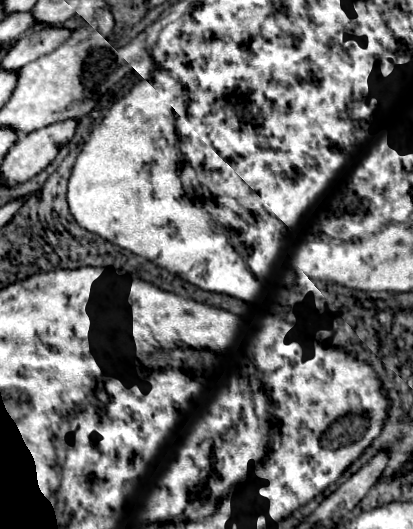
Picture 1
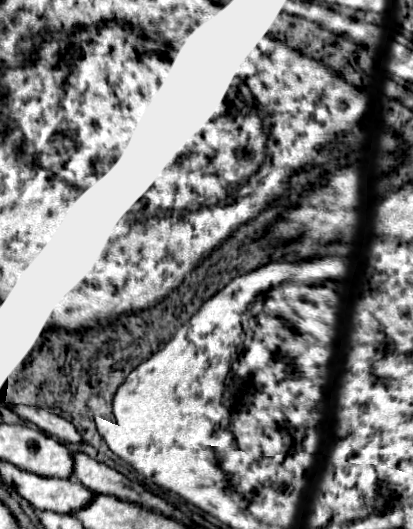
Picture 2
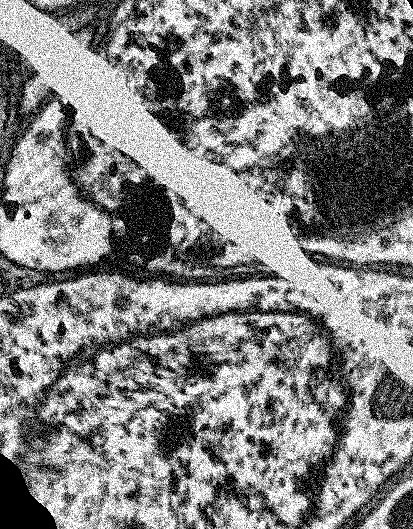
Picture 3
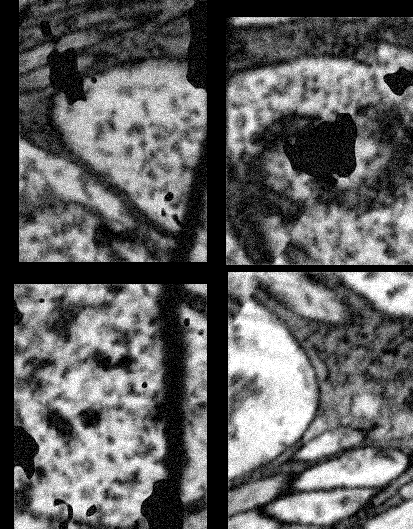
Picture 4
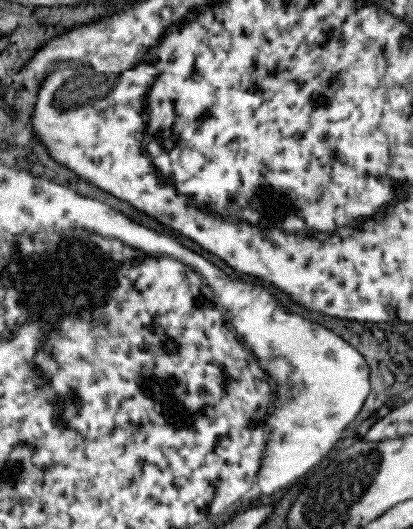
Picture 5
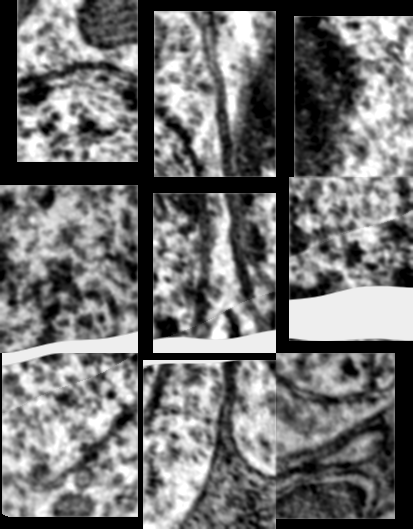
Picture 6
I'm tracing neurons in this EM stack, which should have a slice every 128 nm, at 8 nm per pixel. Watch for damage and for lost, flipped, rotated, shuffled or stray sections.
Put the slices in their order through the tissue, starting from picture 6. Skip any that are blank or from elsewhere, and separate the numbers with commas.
6, 3, 5, 1, 2, 4

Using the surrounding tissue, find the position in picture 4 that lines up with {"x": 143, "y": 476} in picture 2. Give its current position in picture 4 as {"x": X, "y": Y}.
{"x": 235, "y": 474}

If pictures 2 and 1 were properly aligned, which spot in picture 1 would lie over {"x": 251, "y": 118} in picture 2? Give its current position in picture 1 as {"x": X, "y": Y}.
{"x": 232, "y": 420}

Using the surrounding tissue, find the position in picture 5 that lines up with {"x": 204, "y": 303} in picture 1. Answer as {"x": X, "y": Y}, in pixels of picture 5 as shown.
{"x": 261, "y": 264}

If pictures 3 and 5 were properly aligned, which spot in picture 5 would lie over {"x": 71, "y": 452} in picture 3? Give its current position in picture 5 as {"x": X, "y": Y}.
{"x": 398, "y": 160}

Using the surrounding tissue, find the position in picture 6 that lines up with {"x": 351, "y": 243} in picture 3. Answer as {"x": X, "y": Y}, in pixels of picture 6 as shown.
{"x": 235, "y": 114}

